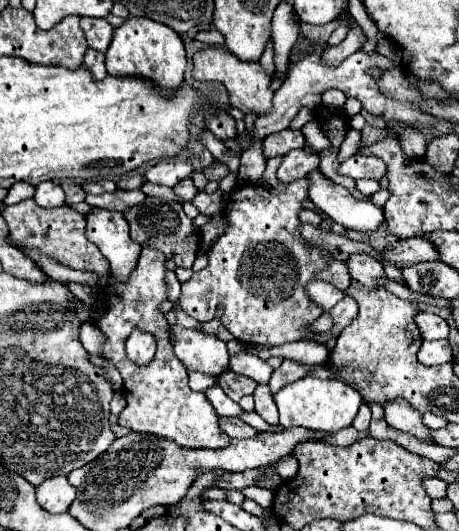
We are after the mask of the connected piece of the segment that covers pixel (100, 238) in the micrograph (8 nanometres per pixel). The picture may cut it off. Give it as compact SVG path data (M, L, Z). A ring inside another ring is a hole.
M91 207L85 219L87 239L95 243L105 259L111 263L111 273L121 279L129 277L129 273L137 265L141 245L137 245L129 237L129 225L123 213Z

